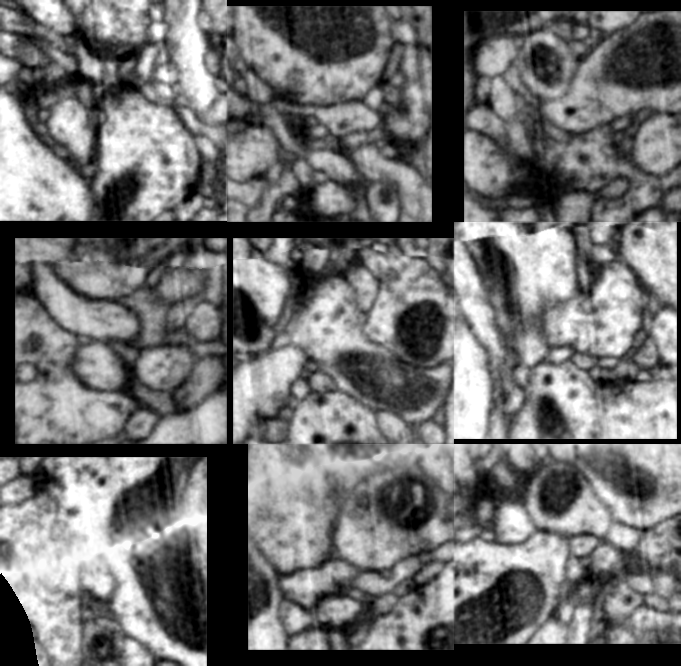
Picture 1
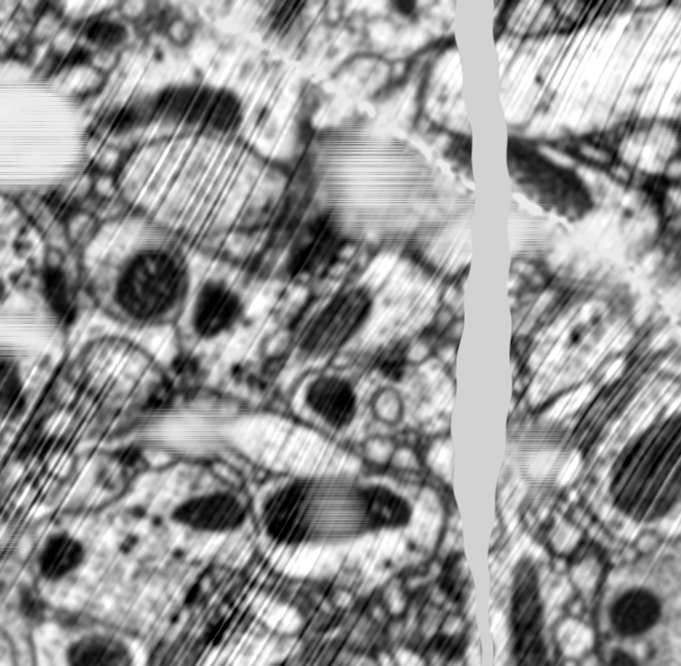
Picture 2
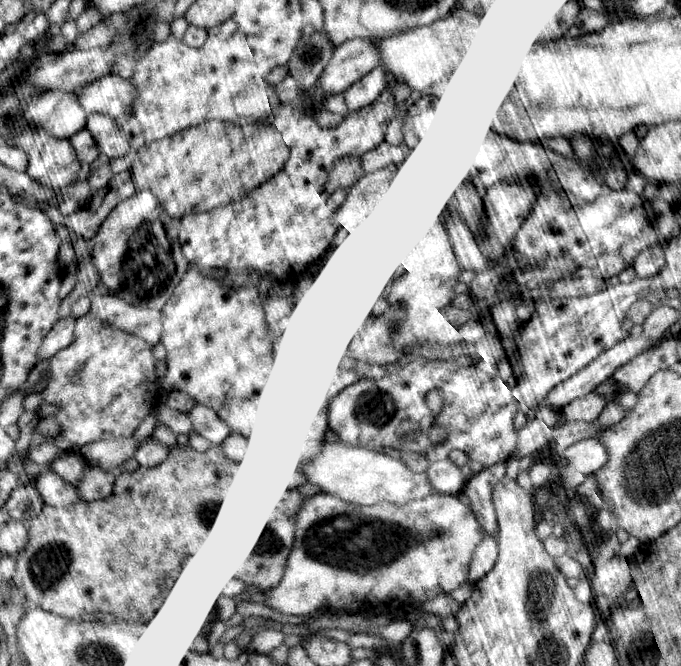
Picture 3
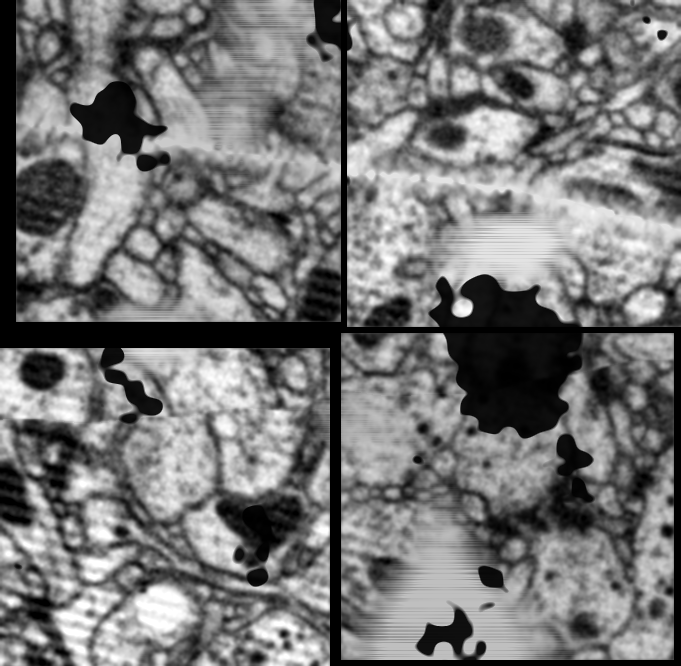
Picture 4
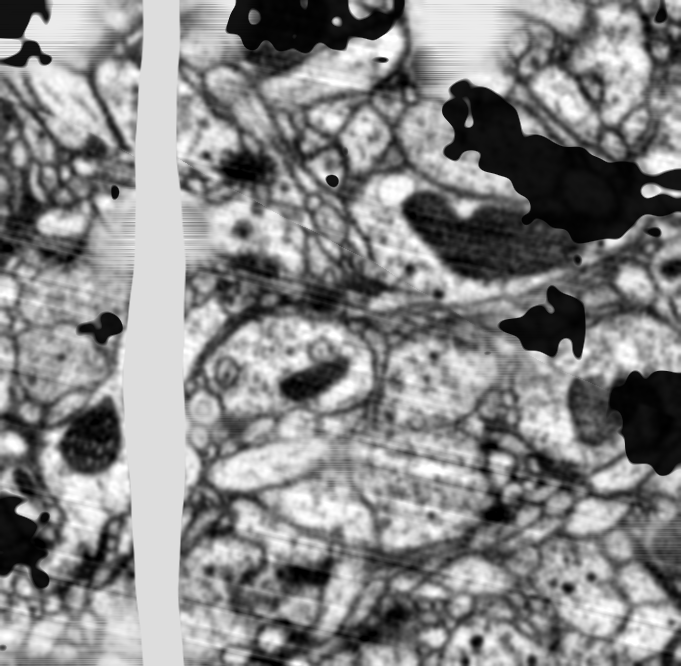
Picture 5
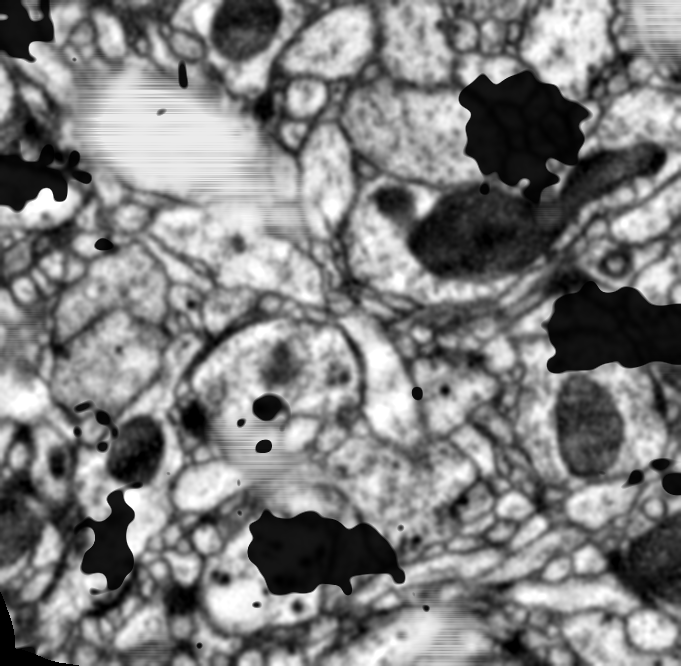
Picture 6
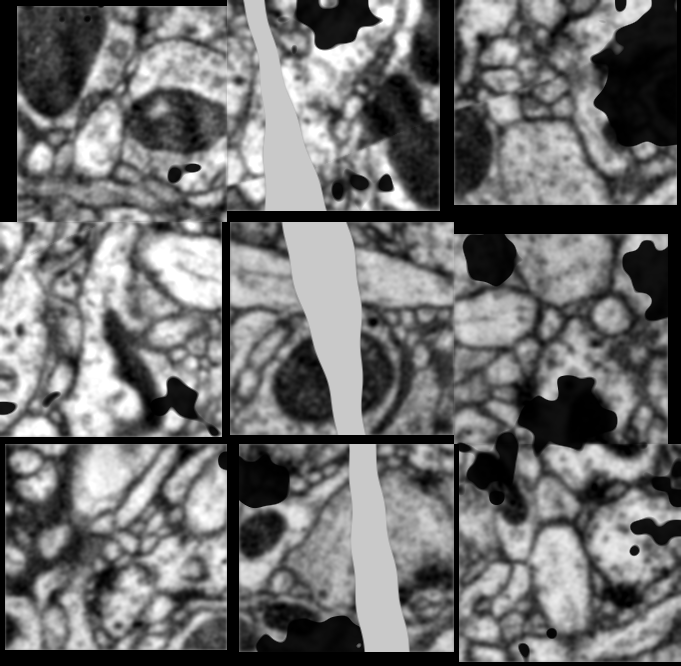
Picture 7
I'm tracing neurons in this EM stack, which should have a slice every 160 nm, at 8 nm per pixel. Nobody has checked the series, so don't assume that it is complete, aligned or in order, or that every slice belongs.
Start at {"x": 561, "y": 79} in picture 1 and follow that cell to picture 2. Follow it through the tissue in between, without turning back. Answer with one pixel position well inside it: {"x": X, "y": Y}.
{"x": 575, "y": 640}

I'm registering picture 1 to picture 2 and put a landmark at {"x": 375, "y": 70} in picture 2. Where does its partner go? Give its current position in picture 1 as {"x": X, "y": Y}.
{"x": 100, "y": 360}

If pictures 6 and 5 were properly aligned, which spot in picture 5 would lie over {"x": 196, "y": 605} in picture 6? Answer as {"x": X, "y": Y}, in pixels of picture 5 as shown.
{"x": 201, "y": 598}

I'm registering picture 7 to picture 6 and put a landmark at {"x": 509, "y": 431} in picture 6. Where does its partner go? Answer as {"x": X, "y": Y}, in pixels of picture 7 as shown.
{"x": 187, "y": 199}

